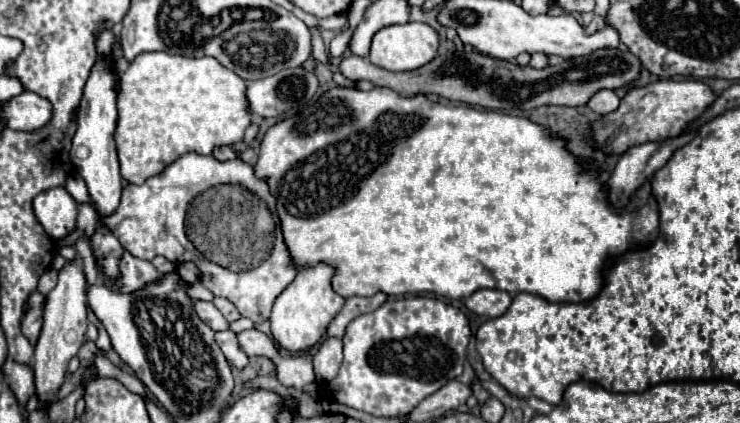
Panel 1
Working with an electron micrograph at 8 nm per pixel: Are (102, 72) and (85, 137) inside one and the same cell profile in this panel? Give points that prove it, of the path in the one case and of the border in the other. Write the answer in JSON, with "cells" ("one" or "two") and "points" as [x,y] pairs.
{"cells":"one","points":[[102,83],[86,133]]}

